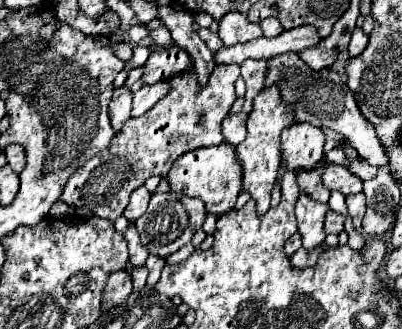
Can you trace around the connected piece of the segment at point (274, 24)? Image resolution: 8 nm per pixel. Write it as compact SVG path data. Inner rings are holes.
M274 17L260 21L260 27L262 27L262 31L264 31L264 37L276 37L276 35L280 35L280 33L284 31L282 25L280 25L280 21L274 19Z

